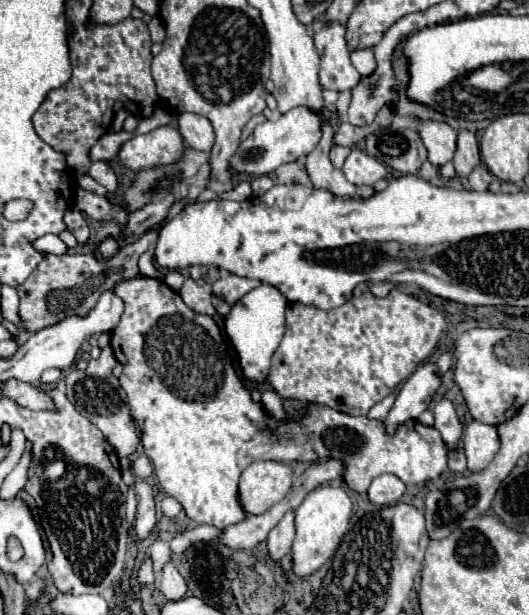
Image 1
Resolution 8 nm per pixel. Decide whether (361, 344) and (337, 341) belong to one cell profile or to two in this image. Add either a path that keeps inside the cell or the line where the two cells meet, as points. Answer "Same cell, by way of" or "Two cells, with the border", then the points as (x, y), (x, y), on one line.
Same cell, by way of (347, 336)

